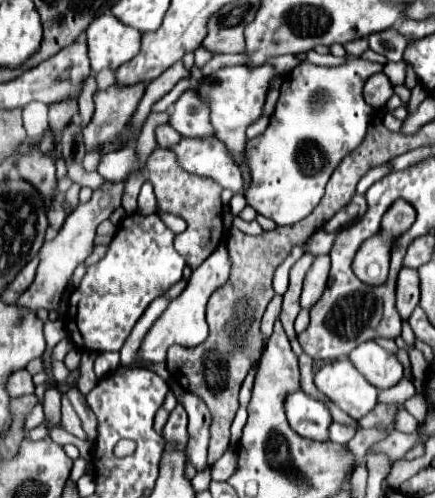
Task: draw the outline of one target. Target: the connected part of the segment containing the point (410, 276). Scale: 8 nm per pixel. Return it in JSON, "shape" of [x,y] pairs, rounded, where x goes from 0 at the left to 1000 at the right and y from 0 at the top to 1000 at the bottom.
{"shape":[[[926,536],[913,556],[913,620],[922,641],[940,641],[963,608],[963,544]]]}

